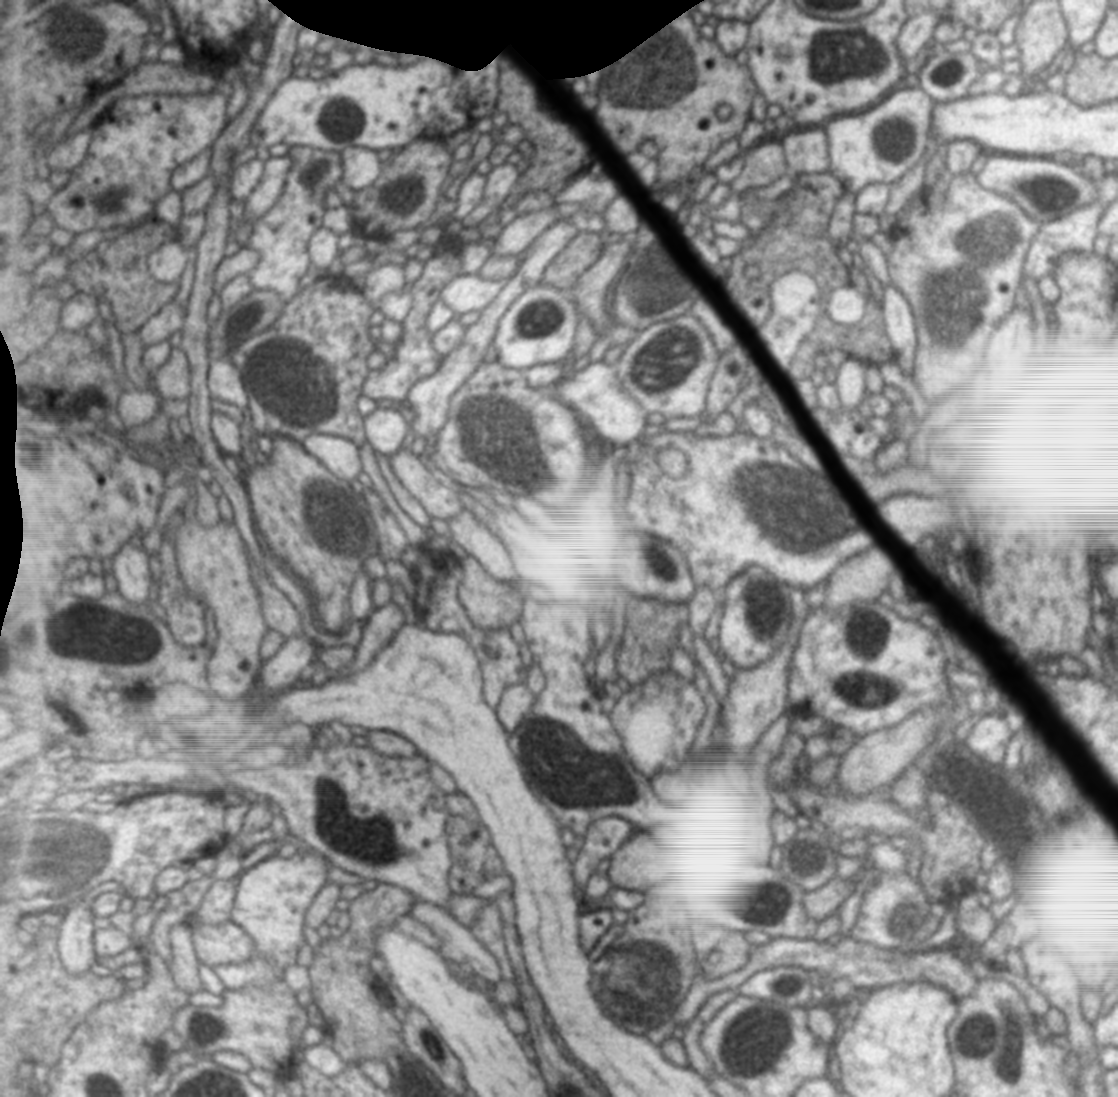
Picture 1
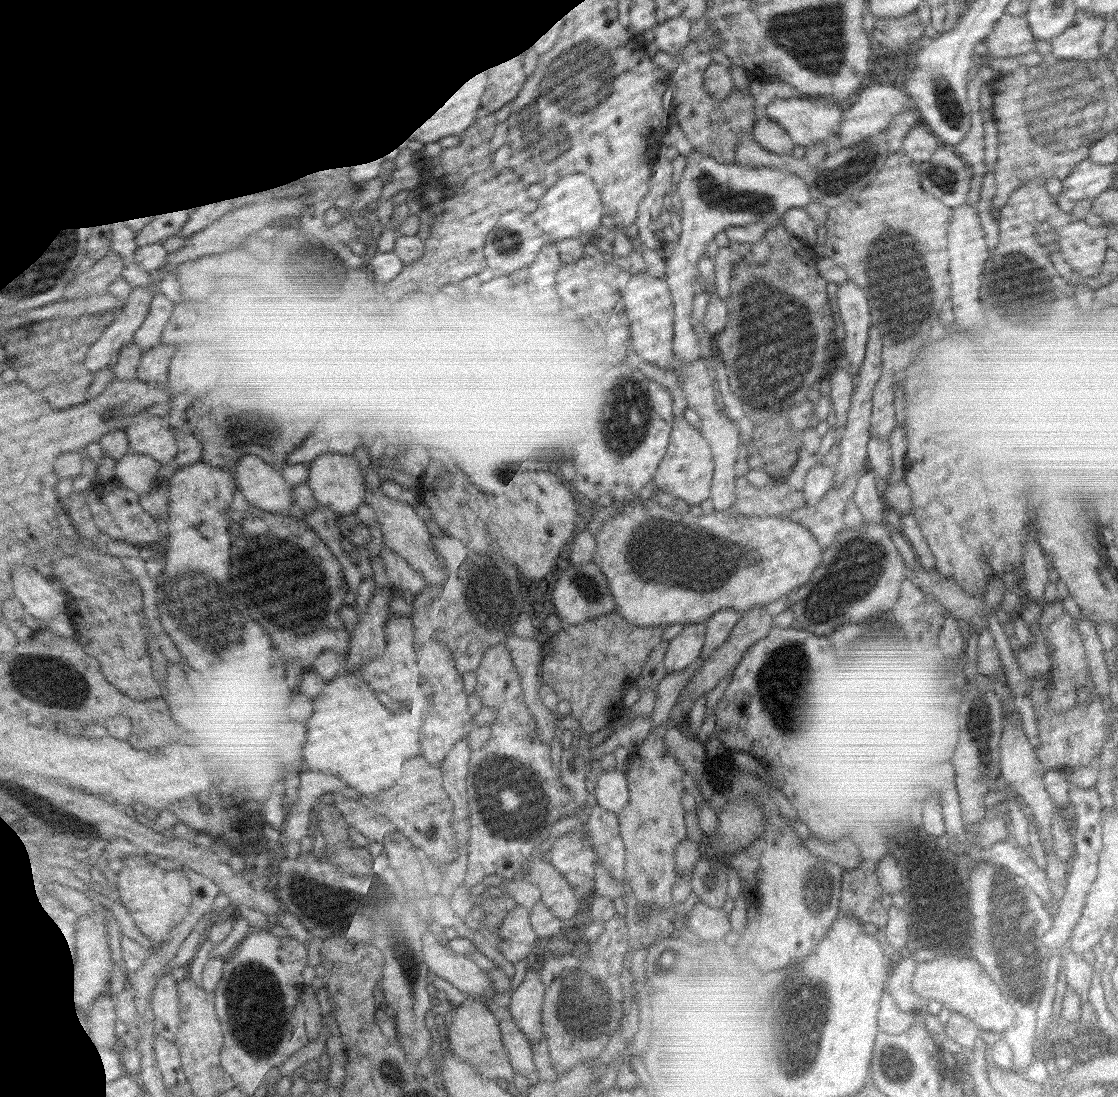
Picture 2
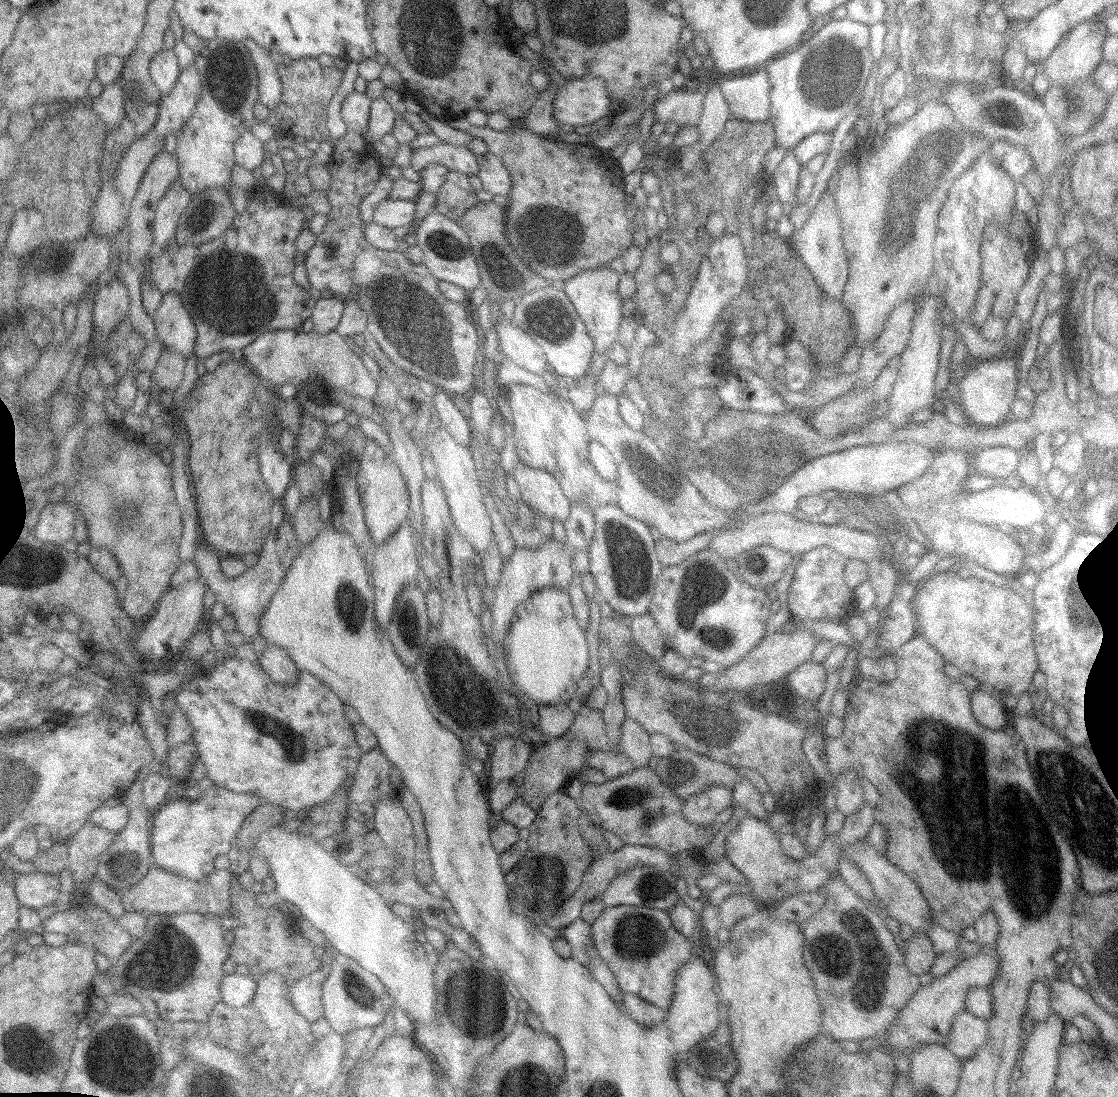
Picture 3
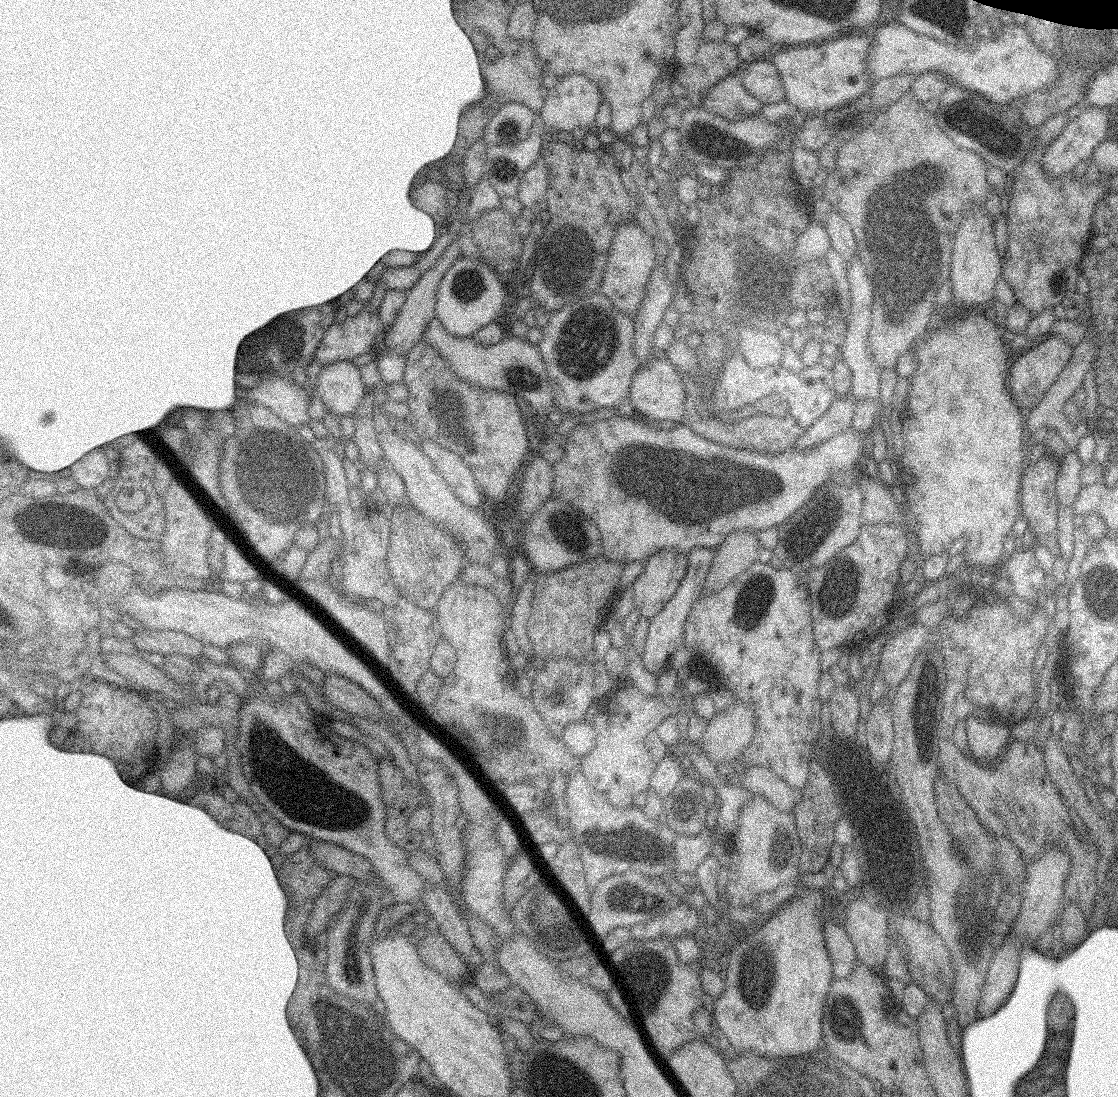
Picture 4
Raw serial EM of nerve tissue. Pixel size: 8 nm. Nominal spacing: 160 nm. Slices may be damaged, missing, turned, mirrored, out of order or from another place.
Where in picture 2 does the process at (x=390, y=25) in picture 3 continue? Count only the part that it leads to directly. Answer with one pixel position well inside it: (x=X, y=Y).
(x=461, y=190)

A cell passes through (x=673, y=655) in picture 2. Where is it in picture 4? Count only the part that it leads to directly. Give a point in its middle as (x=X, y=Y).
(x=663, y=576)

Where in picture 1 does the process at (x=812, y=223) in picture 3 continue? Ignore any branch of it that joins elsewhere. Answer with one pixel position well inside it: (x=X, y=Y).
(x=899, y=321)

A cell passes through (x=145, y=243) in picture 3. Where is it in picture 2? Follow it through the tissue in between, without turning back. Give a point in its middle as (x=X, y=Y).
(x=193, y=323)

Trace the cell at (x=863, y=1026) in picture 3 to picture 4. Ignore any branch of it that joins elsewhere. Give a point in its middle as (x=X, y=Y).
(x=861, y=1029)

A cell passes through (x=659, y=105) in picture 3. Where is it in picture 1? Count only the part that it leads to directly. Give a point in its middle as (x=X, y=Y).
(x=766, y=165)

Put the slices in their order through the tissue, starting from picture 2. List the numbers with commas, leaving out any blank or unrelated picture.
2, 4, 1, 3

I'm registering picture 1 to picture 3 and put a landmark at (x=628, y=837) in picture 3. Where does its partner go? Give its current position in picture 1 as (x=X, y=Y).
(x=751, y=927)

